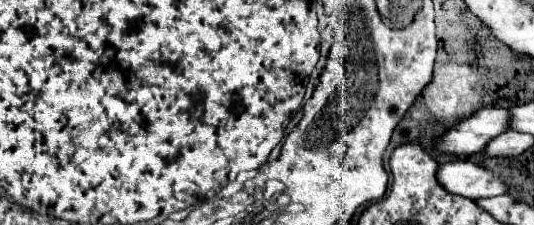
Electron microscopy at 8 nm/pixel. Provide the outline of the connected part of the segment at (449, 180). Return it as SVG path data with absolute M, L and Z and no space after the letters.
M468 160L440 164L436 178L440 186L444 186L450 194L460 194L472 200L506 192L506 184L498 176Z

